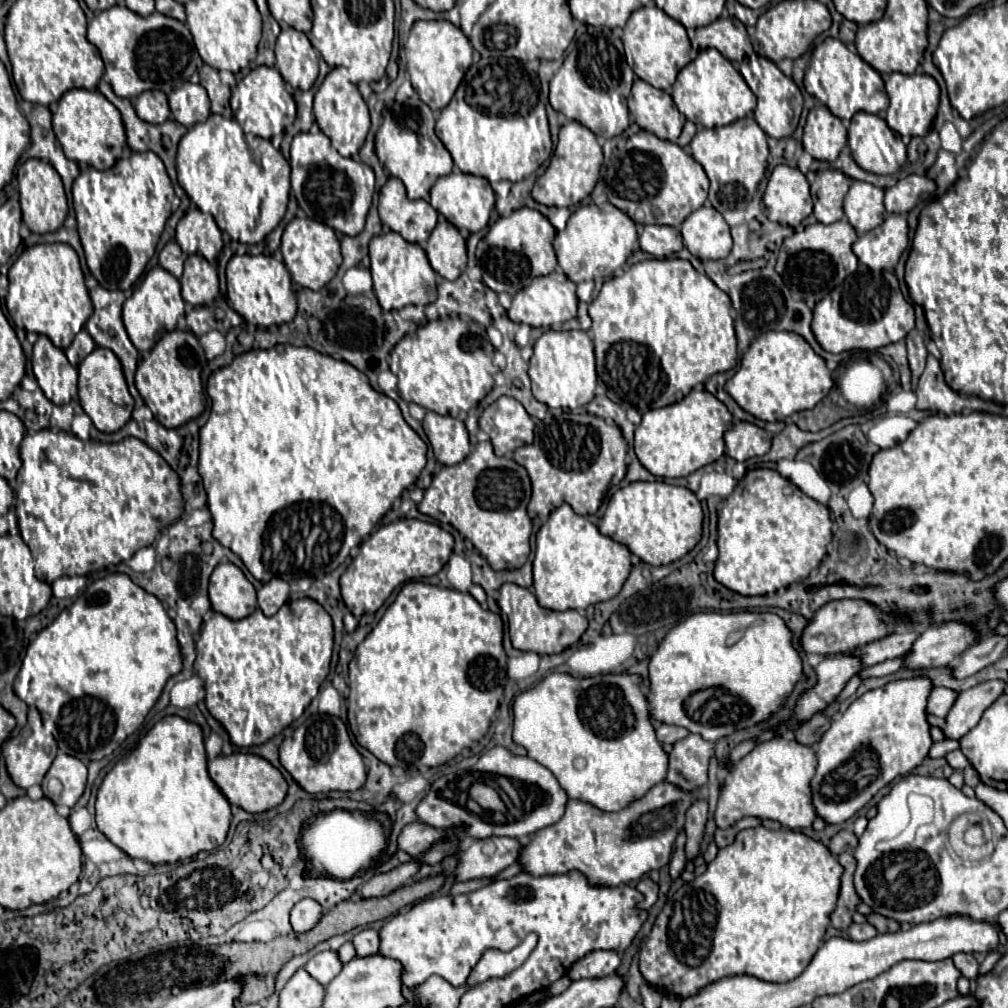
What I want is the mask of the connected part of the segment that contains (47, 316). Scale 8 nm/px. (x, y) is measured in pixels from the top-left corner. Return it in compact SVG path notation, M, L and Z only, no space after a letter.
M41 243L25 249L9 267L7 291L5 305L13 323L27 332L47 335L59 349L67 349L73 343L93 313L79 257L67 243Z

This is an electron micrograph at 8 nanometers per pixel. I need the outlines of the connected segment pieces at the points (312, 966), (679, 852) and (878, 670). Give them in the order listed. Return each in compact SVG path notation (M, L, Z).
M321 951L317 955L313 955L307 965L303 967L315 981L319 981L321 985L327 985L339 971L341 971L343 963L339 961L335 951Z
M683 829L677 835L675 851L673 851L669 867L671 867L671 877L673 879L677 879L681 875L681 871L683 871L683 867L685 867L685 833L683 833Z
M903 657L901 659L889 659L889 661L883 661L883 663L877 663L873 667L865 667L857 675L861 679L867 679L867 677L883 677L883 675L889 675L889 673L899 671L901 665L903 665Z

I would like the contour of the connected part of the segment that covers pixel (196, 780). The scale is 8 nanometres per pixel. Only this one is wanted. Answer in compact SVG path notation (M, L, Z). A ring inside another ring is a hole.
M167 715L161 721L157 721L141 739L139 747L125 759L119 761L103 779L99 791L97 791L97 801L95 801L95 809L97 809L97 829L113 843L117 845L121 851L125 851L131 859L147 859L151 863L175 863L179 859L187 859L197 855L199 851L213 851L215 847L219 847L229 831L229 821L231 821L231 805L227 801L227 797L221 793L221 789L213 783L213 779L207 773L207 755L205 755L205 747L203 747L203 731L197 723L185 721L177 715Z

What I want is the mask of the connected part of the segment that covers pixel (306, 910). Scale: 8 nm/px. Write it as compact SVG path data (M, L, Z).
M301 899L291 909L291 927L297 933L309 931L309 927L313 927L313 923L321 919L321 915L323 915L323 909L319 903L313 903L313 899Z

